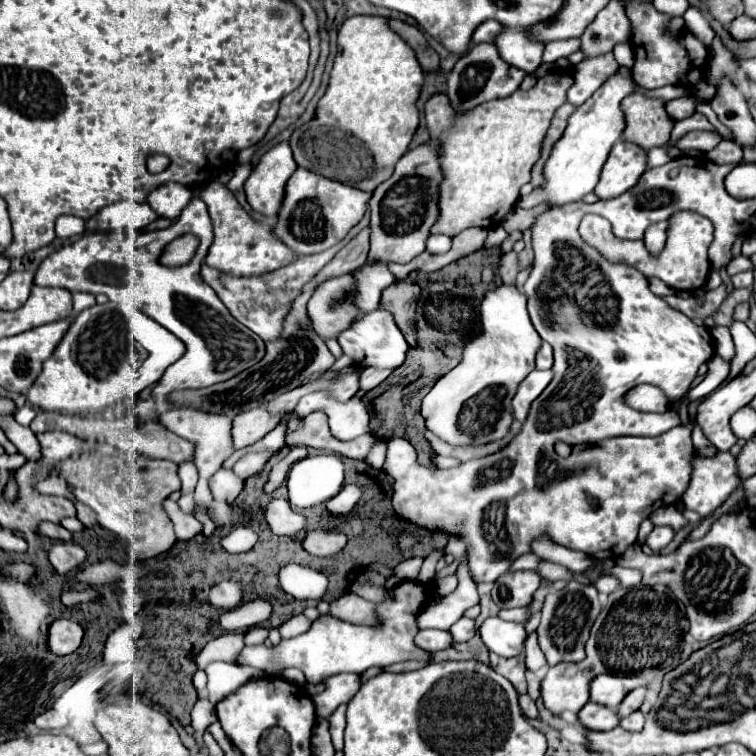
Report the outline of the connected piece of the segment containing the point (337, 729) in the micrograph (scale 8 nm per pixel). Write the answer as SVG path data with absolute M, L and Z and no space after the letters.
M339 705L333 715L329 717L329 731L331 731L331 737L333 737L333 745L337 751L343 749L343 731L345 731L345 711L347 711L347 705Z

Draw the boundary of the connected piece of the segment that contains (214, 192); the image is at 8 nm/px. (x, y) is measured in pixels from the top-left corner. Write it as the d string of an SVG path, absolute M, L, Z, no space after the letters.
M211 181L207 189L203 189L201 199L207 203L209 217L213 223L213 233L215 233L209 253L205 257L205 263L209 267L215 267L231 275L251 277L251 275L263 275L267 271L279 269L295 257L295 253L273 235L269 225L263 225L245 213L245 209L237 203L233 193L225 185Z

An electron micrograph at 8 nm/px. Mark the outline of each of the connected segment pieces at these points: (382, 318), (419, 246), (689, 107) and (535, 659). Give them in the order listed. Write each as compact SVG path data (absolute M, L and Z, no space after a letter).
M381 309L365 315L363 319L359 319L359 323L355 323L347 331L343 331L337 337L337 343L341 345L341 349L347 355L351 355L355 365L361 365L361 367L381 367L381 369L395 369L395 367L403 365L405 353L409 349L409 345L405 343L401 331L395 325L391 313L389 311L381 311Z
M435 143L425 145L405 153L393 171L393 175L381 183L369 201L371 207L371 251L373 261L397 261L409 263L413 257L425 251L425 239L437 215L437 189L441 183L441 169L437 167Z
M679 97L679 99L665 101L665 111L667 111L667 115L671 115L673 121L685 119L695 111L695 101L697 99L699 97Z
M533 631L529 635L529 639L525 641L525 663L527 663L529 671L537 671L545 665L545 655L537 647L537 631Z

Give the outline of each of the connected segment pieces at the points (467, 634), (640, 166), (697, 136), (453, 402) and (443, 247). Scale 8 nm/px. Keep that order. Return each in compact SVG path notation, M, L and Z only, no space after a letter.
M461 617L451 629L451 635L453 635L453 639L459 643L459 641L469 641L475 633L477 633L477 629L475 629L475 619L469 619L469 617Z
M619 139L613 145L609 159L605 161L601 179L595 187L595 195L601 201L607 201L629 191L645 171L645 161L647 157L641 147Z
M691 131L691 133L683 135L683 137L675 143L675 147L677 147L681 153L687 153L687 151L691 151L691 149L697 149L697 151L707 153L707 151L713 149L719 141L721 141L721 135L707 133L707 131Z
M515 283L487 291L479 315L483 333L465 341L461 363L435 383L421 407L427 429L451 445L483 445L507 433L513 421L511 399L523 377L535 369L535 353L541 345L527 315L525 293Z
M431 235L427 239L427 251L433 255L447 253L449 249L451 249L451 237L447 237L447 235Z

